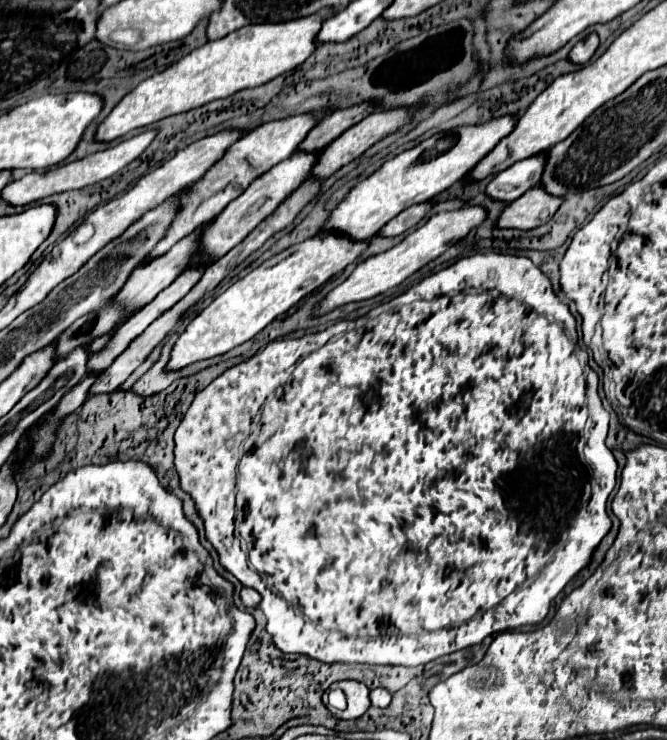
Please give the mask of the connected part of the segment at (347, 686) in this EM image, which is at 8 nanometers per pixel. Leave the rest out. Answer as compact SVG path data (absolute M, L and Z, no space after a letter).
M342 680L342 682L332 684L330 688L342 688L348 696L348 708L336 710L326 702L326 694L324 694L324 704L332 716L336 716L340 720L356 720L356 718L364 716L364 712L370 708L370 690L366 688L366 684L356 682L356 680Z

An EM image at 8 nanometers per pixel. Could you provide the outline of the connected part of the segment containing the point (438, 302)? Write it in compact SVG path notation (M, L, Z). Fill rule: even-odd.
M488 251L488 252L485 252L485 253L482 253L482 252L477 252L477 253L474 253L474 254L473 254L473 255L471 255L471 256L467 256L467 257L464 257L464 258L461 258L461 259L459 259L459 260L458 260L458 262L454 262L454 264L452 264L452 266L448 266L448 268L444 268L444 270L440 270L440 272L436 272L436 274L432 274L432 276L428 276L428 278L424 278L424 280L422 280L422 282L420 282L420 284L416 284L416 286L414 286L414 288L410 288L410 290L408 290L408 292L404 292L404 294L400 294L400 296L396 296L396 298L392 298L392 300L390 300L390 302L386 302L386 304L383 304L383 303L381 303L381 304L379 304L379 305L378 305L378 306L376 306L376 307L375 307L375 308L373 308L373 309L372 309L372 310L370 310L370 312L368 312L368 313L367 313L367 314L366 314L366 315L364 315L364 316L361 316L361 317L358 317L358 318L355 318L355 319L343 319L343 320L339 320L339 321L336 321L336 322L335 322L335 323L333 323L333 324L330 324L330 325L329 325L329 326L328 326L328 327L327 327L327 328L326 328L326 329L325 329L325 330L322 330L322 332L318 332L318 334L306 334L306 336L302 336L302 338L292 338L292 340L276 340L276 342L270 342L270 344L268 344L268 346L266 346L266 348L264 348L264 350L262 350L262 352L258 352L258 354L256 354L256 356L252 356L252 358L250 358L250 360L246 360L246 362L240 362L240 364L236 364L236 366L232 366L232 368L228 368L228 370L226 370L226 372L224 372L224 374L222 374L222 376L218 376L218 378L216 378L216 380L214 380L214 382L212 382L212 384L208 384L208 386L206 386L206 388L204 388L204 390L202 390L202 392L198 392L198 394L196 394L196 398L194 398L194 402L192 402L192 406L190 406L190 408L188 408L188 412L186 412L186 416L184 416L184 420L182 420L182 424L180 424L180 428L178 428L178 430L176 430L176 436L174 436L174 440L176 440L176 450L174 450L174 454L176 454L176 460L174 460L174 466L176 466L176 472L178 472L178 476L180 476L180 484L182 484L182 490L184 490L184 492L188 492L188 494L190 494L190 496L192 496L192 498L194 498L194 502L196 502L196 508L198 508L198 512L200 512L200 516L202 516L202 518L204 518L204 526L206 526L206 538L208 538L208 540L210 540L210 542L212 542L212 546L214 546L214 548L216 548L216 552L218 552L218 556L220 556L220 564L222 564L222 566L224 566L224 568L226 568L226 570L228 570L228 572L232 572L232 574L234 574L234 576L236 576L236 578L238 578L238 580L240 580L240 582L242 582L242 584L244 584L244 586L250 586L250 588L254 588L254 590L256 590L256 592L260 592L260 596L262 596L262 602L260 602L260 608L262 608L262 612L264 612L264 614L266 614L266 620L268 620L268 624L266 624L266 630L268 630L268 634L270 634L270 636L272 636L272 638L274 638L274 644L276 644L276 648L278 648L278 650L282 650L282 652L294 652L294 654L306 654L306 656L310 656L310 658L314 658L314 660L320 660L320 662L360 662L360 664L396 664L396 666L420 666L420 664L426 664L426 662L432 662L432 660L436 660L436 658L440 658L440 656L444 656L444 654L452 654L452 652L458 652L458 650L464 650L464 648L468 648L468 646L474 646L474 644L480 644L480 642L482 642L482 640L484 640L484 638L486 638L486 636L492 636L492 634L498 634L498 632L506 632L506 630L516 630L516 628L522 628L522 626L536 626L536 624L540 624L540 622L542 622L542 620L544 620L544 618L546 618L546 614L548 614L548 612L550 612L550 604L552 604L552 600L554 600L554 598L556 598L556 596L558 596L558 594L560 594L560 592L562 592L562 590L564 590L564 586L566 586L566 584L568 584L568 582L570 582L570 580L572 580L572 578L574 578L574 576L576 576L576 574L578 574L578 572L580 572L580 570L582 570L582 568L586 568L586 566L588 566L588 564L590 564L590 560L592 560L592 554L594 554L594 550L596 550L596 548L598 548L598 544L600 544L600 542L602 542L602 538L604 538L604 536L606 536L606 534L608 534L608 532L610 532L610 528L612 528L612 520L611 520L611 519L610 519L610 516L609 516L609 515L608 515L608 514L607 514L607 511L606 511L606 504L607 504L607 500L608 500L608 498L609 498L609 496L610 496L610 494L611 494L611 492L612 492L612 491L613 491L613 489L614 489L614 487L615 487L615 485L616 485L616 474L617 474L617 469L618 469L618 465L617 465L617 462L616 462L616 460L614 460L614 456L612 456L612 452L610 452L610 448L606 448L606 437L607 437L607 434L608 434L608 420L610 420L610 414L608 414L608 412L606 412L606 410L604 410L604 408L602 408L602 400L600 400L600 396L598 396L598 376L596 376L596 372L592 372L592 370L584 370L584 374L583 374L583 373L582 373L582 368L583 368L583 369L584 369L584 367L585 367L585 366L589 366L589 365L588 365L588 359L589 359L589 358L588 358L588 353L587 353L587 351L586 351L586 350L580 350L580 348L578 348L578 349L577 349L577 350L576 350L576 351L575 351L575 353L576 353L576 355L577 355L577 358L576 358L576 356L574 356L574 348L576 348L576 342L578 342L578 335L577 335L577 326L576 326L576 320L574 320L574 316L572 316L572 314L570 314L570 310L568 310L568 306L566 306L566 304L562 304L562 302L560 302L560 300L558 300L558 296L556 296L556 294L554 294L554 292L552 292L552 284L550 284L550 280L548 280L548 276L546 276L546 274L542 274L542 272L540 272L540 268L538 268L538 266L534 266L534 264L532 264L532 260L528 260L528 258L524 258L524 256L510 256L510 254L504 254L504 253L498 253L498 252L494 252L494 251ZM528 456L532 456L532 460L530 460L530 462L528 462L528 460L526 460L526 458L528 458ZM590 470L594 470L594 472L592 472L592 477L591 477L591 481L595 481L595 482L596 482L596 486L604 486L604 488L603 488L603 490L602 490L602 492L592 492L592 482L590 482Z

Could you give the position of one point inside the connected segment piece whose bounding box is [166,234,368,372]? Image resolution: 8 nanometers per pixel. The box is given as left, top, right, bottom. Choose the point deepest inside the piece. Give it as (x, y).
(249, 305)

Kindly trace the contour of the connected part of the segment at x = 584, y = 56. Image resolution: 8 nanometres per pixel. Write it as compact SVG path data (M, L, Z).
M590 34L586 40L578 42L578 44L570 50L568 62L572 62L572 64L586 64L586 62L592 58L592 54L596 52L598 42L600 42L600 40L598 40L596 34Z

